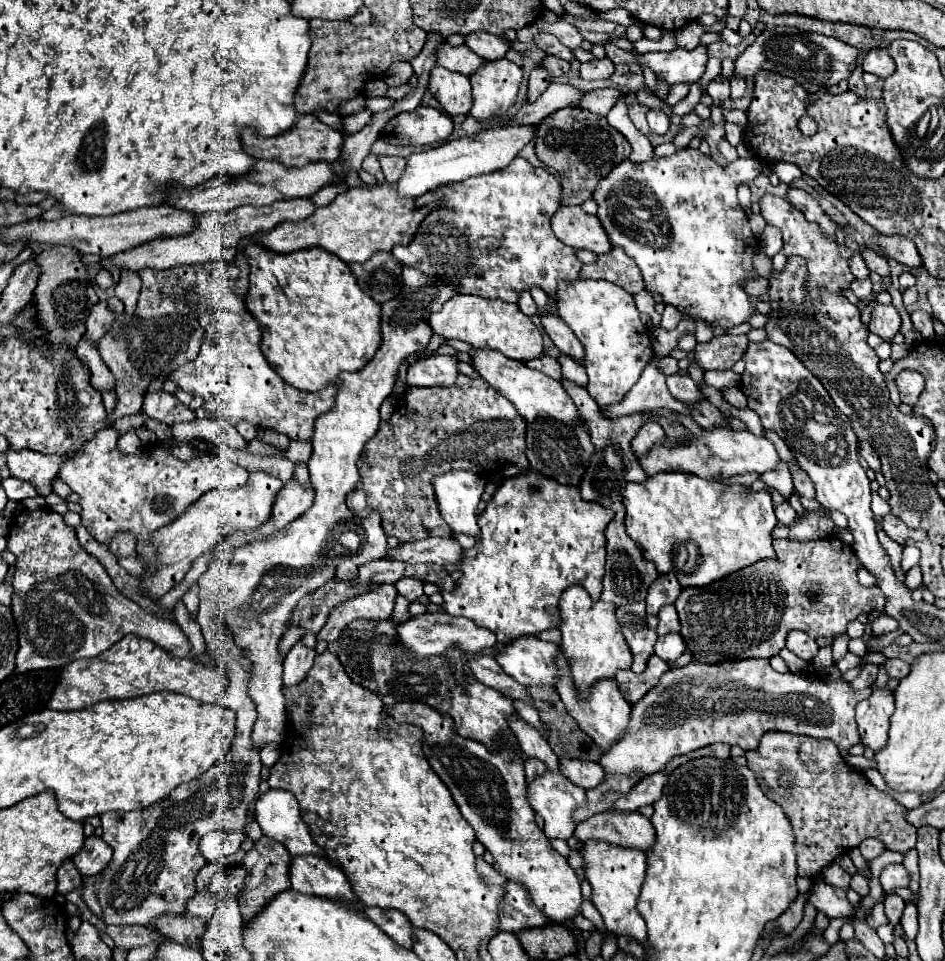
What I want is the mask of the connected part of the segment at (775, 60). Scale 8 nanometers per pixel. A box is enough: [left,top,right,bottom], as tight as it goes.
[734,26,858,92]

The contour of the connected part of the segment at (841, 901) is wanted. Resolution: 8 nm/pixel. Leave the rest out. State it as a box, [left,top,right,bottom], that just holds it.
[808,882,854,920]

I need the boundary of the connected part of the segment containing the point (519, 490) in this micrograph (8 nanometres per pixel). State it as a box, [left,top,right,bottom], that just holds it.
[442,474,612,656]

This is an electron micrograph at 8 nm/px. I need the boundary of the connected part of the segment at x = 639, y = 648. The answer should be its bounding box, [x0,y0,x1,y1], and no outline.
[616,602,658,672]

